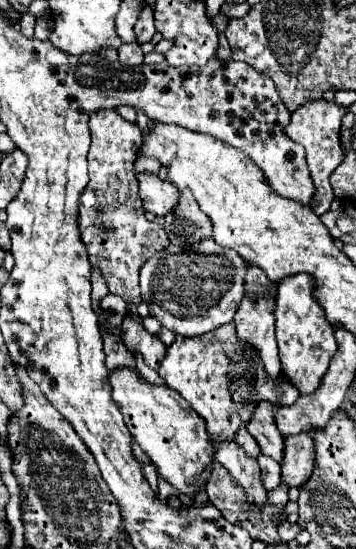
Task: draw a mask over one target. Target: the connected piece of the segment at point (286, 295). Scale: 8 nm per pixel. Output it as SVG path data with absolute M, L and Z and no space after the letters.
M307 273L285 277L279 283L277 299L275 299L275 319L277 319L277 343L281 357L283 375L301 391L301 395L313 393L329 365L337 349L337 341L333 337L333 325L327 321L323 307L315 301L315 279Z

